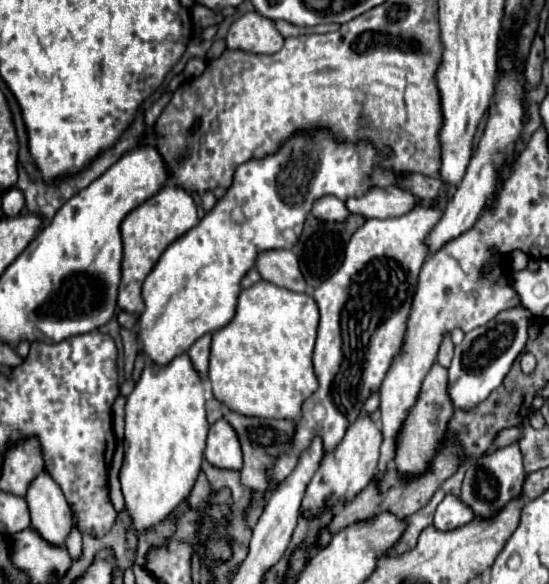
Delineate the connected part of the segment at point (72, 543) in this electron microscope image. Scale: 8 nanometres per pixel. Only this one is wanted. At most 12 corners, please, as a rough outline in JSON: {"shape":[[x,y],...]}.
{"shape":[[76,522],[72,524],[66,550],[72,558],[82,552],[82,532]]}

